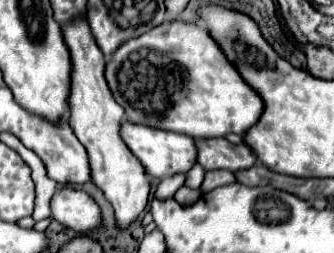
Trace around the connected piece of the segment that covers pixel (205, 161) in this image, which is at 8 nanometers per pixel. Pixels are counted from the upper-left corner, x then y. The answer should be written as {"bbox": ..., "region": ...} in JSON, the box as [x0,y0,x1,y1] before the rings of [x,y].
{"bbox":[195,138,257,172],"region":[[[209,138],[209,140],[195,140],[197,146],[197,162],[205,170],[219,170],[227,168],[231,172],[245,170],[257,162],[255,154],[247,148],[247,144],[231,144],[225,138]]]}

